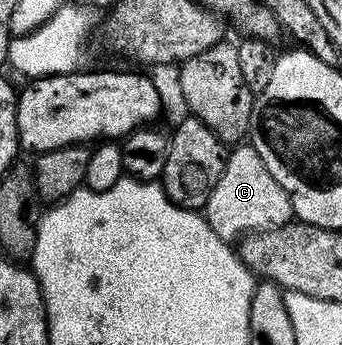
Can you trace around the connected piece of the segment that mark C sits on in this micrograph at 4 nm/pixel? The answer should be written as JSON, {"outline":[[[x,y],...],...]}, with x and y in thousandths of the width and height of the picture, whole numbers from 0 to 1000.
{"outline":[[[690,420],[670,435],[661,490],[649,490],[649,513],[637,513],[637,536],[626,536],[626,559],[614,559],[591,620],[614,664],[661,699],[699,699],[740,670],[827,658],[857,632],[836,548],[789,513],[789,490],[766,478],[766,455],[754,455],[734,420]]]}

